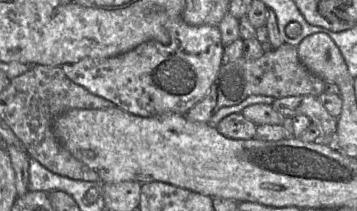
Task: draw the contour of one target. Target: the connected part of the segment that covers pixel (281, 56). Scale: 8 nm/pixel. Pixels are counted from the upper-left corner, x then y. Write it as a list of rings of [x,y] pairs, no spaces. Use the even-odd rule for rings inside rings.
[[[282,44],[266,51],[260,58],[250,60],[244,56],[223,63],[206,96],[194,105],[186,116],[189,120],[207,123],[221,108],[238,105],[252,95],[280,99],[291,96],[311,95],[319,97],[324,92],[324,80],[309,71],[300,61],[296,46]]]

